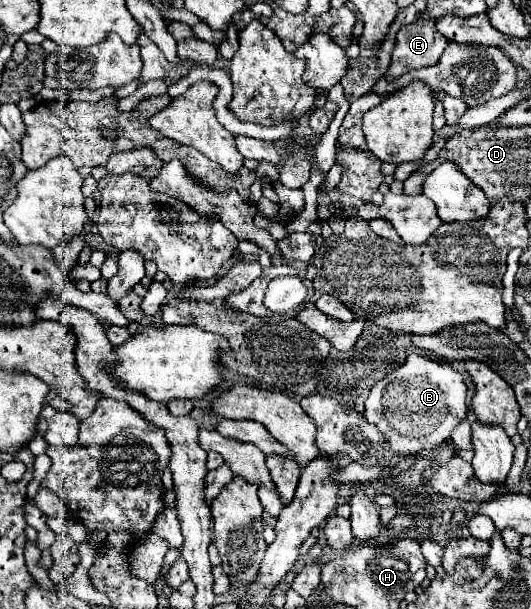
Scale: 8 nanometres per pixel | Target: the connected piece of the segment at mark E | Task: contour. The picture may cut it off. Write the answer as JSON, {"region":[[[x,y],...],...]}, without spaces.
{"region":[[[418,19],[412,25],[406,25],[396,35],[396,47],[392,53],[392,63],[386,73],[388,81],[398,79],[410,69],[436,65],[444,53],[448,39],[436,31],[432,19]]]}

